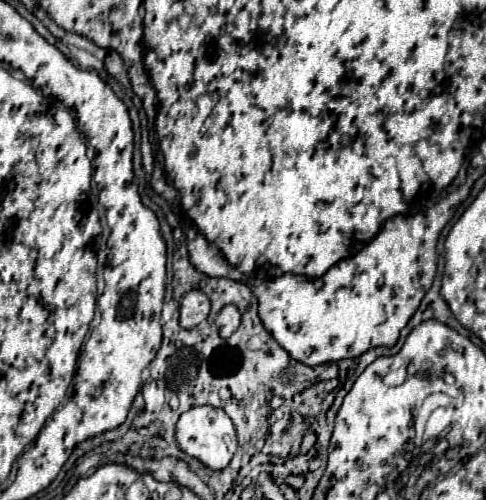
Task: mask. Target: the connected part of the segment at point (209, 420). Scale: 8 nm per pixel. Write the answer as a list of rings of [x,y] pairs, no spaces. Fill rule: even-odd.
[[[191,407],[185,411],[177,423],[177,441],[179,447],[191,455],[203,461],[209,469],[223,469],[229,465],[231,457],[237,451],[237,431],[229,415],[217,407]]]

